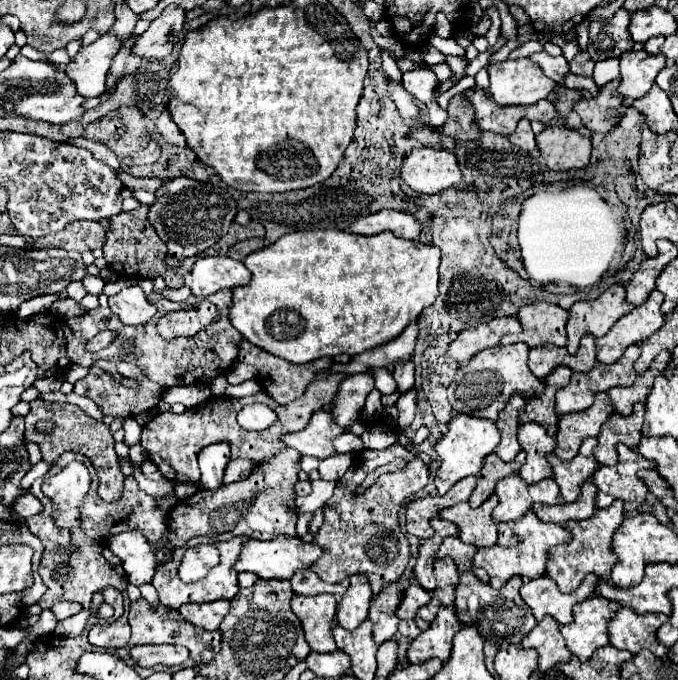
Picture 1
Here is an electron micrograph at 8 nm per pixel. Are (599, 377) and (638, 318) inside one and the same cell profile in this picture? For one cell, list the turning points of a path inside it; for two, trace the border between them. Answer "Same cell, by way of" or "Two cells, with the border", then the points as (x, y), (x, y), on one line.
Two cells, with the border (599, 363), (615, 364), (620, 361), (626, 348), (639, 345)

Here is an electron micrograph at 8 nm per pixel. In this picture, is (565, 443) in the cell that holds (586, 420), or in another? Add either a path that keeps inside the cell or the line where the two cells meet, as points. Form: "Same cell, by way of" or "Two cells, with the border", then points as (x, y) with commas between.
Same cell, by way of (576, 434)

